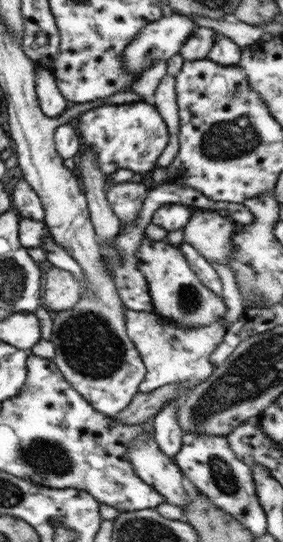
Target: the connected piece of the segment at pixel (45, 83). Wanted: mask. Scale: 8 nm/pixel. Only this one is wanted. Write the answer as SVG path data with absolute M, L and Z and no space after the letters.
M35 62L35 79L37 80L37 94L41 101L42 111L47 116L57 117L70 106L56 86L56 79L49 68Z

